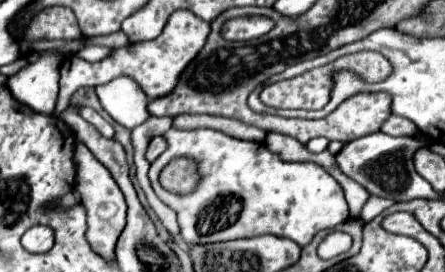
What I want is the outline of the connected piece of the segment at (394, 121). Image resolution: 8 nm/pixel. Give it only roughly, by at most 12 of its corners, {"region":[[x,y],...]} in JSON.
{"region":[[392,114],[380,130],[390,136],[414,136],[413,122]]}

